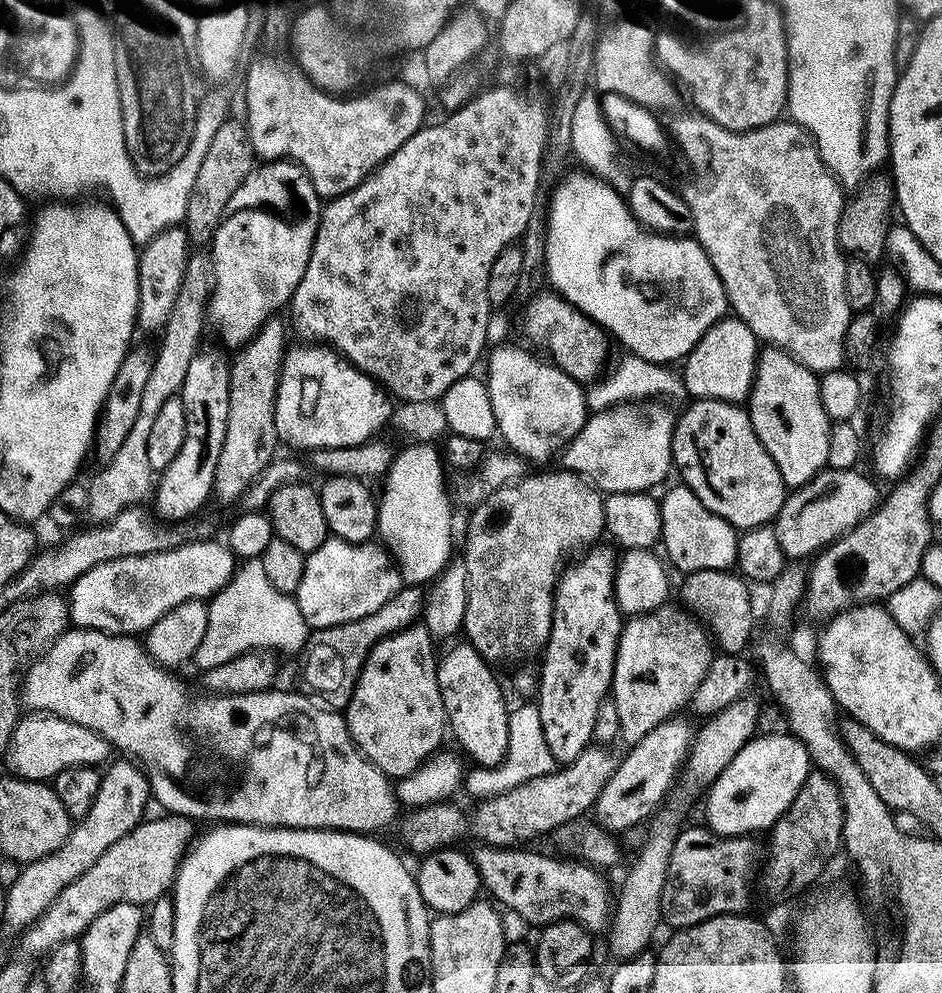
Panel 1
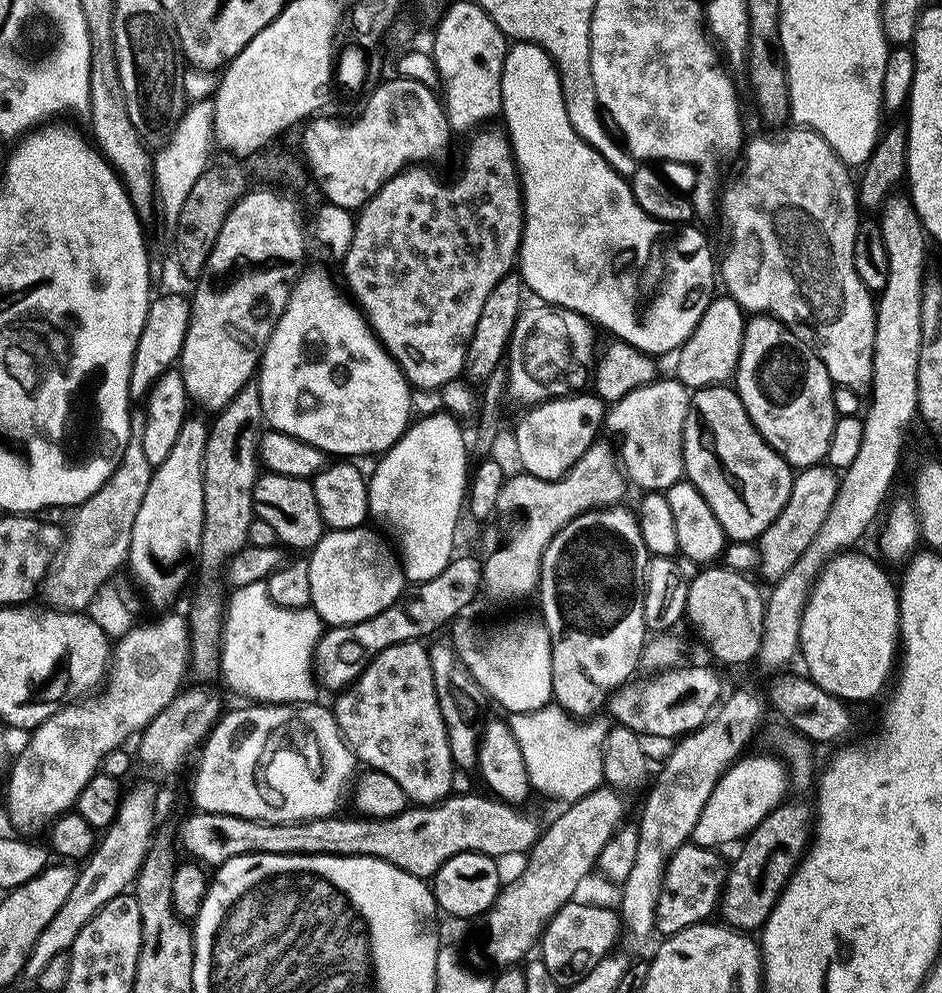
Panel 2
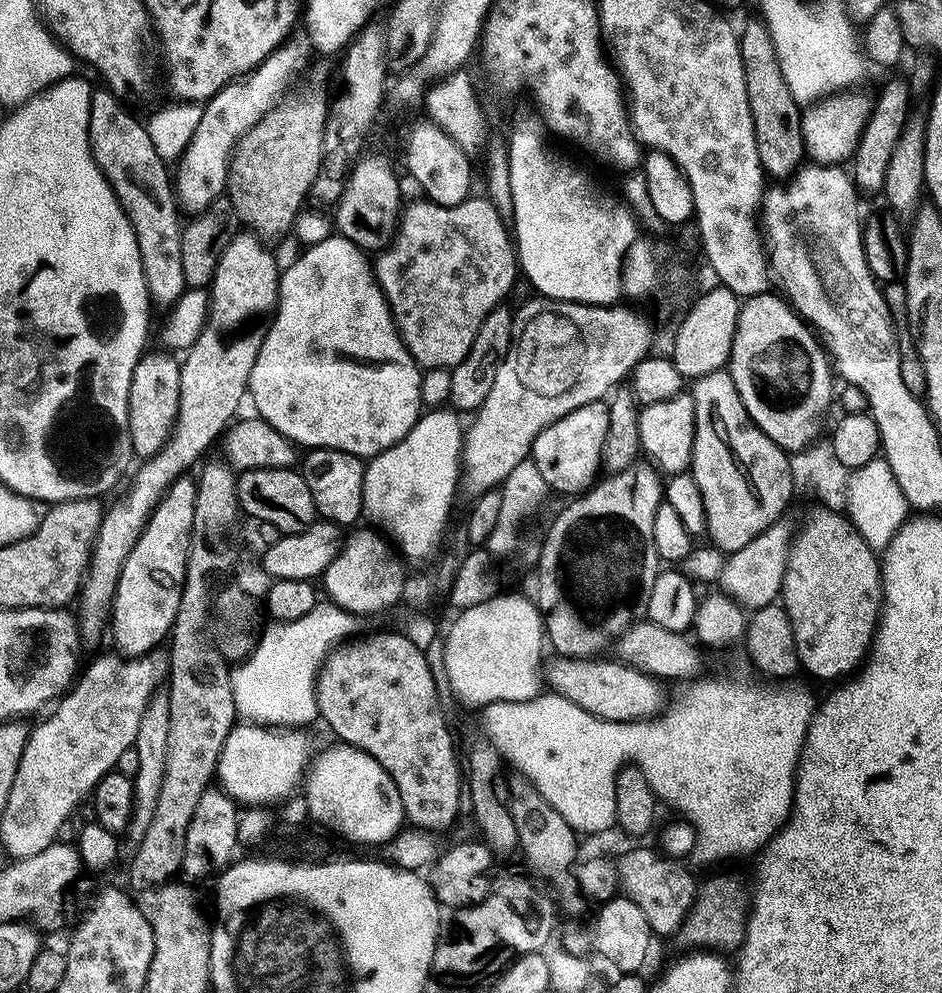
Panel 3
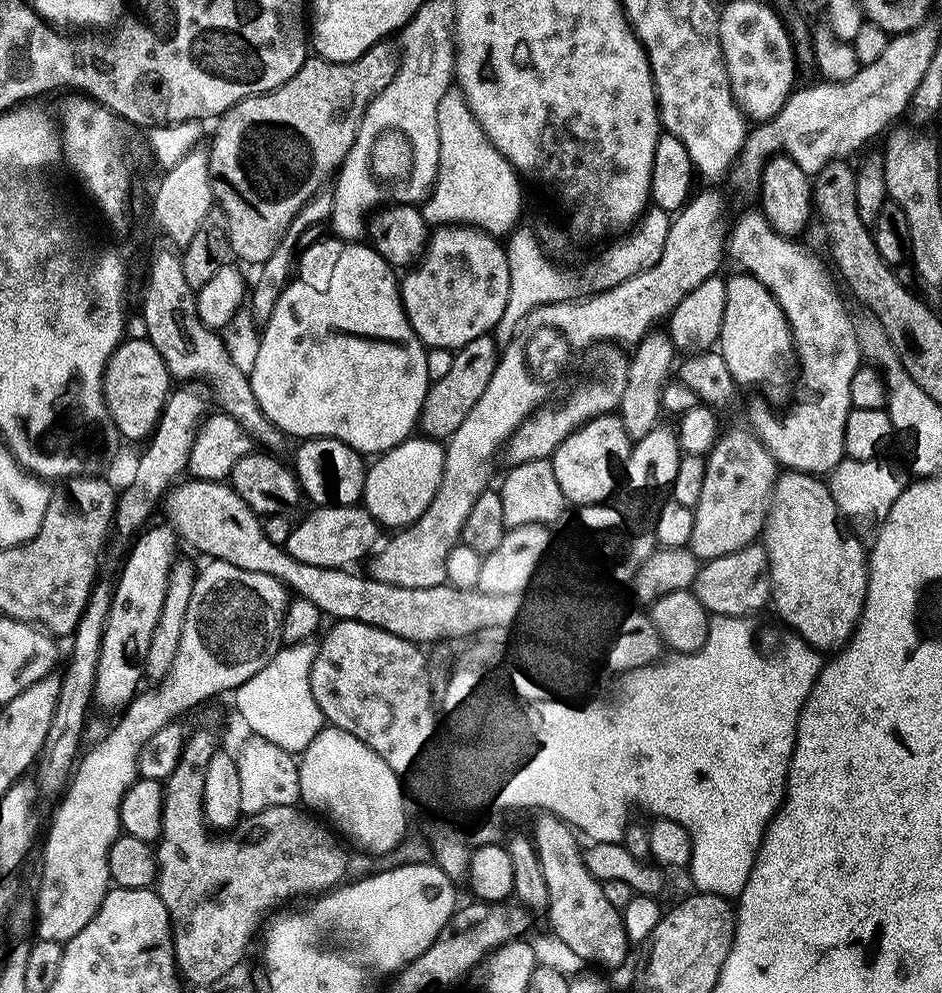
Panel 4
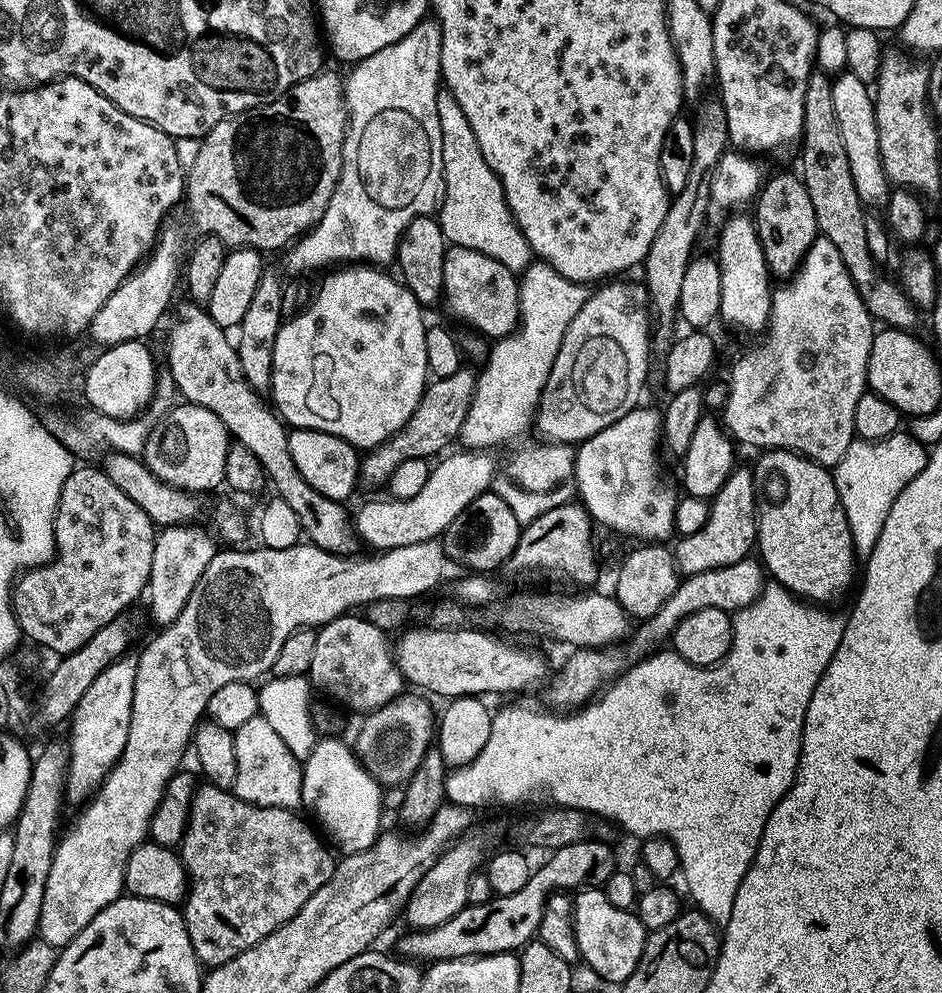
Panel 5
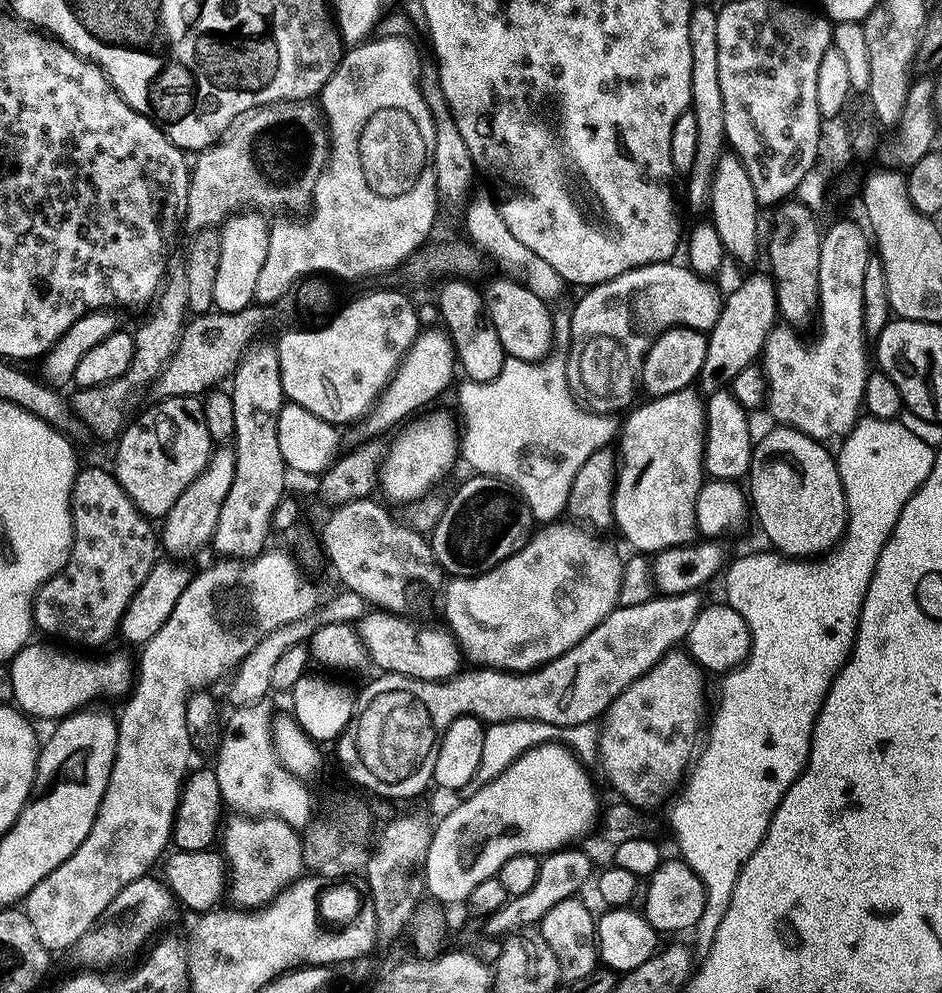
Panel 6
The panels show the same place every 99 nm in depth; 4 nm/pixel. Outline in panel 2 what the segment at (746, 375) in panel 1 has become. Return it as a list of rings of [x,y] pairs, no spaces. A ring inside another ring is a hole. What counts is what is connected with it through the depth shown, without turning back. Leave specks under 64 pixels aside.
[[[727,294],[717,295],[706,306],[706,314],[694,326],[694,334],[675,353],[675,379],[685,384],[689,390],[709,388],[711,384],[727,385],[735,377],[738,358],[742,350],[742,334],[746,323],[746,313]]]

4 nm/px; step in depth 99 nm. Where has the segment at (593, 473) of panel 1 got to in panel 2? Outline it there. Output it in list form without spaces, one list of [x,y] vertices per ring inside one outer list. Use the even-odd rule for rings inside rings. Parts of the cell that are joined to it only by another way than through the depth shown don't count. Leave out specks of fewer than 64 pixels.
[[[657,378],[651,384],[642,386],[638,390],[630,390],[621,400],[615,401],[606,412],[606,428],[620,439],[618,444],[618,463],[629,485],[637,484],[644,492],[664,492],[674,486],[684,476],[684,455],[682,442],[684,441],[684,427],[690,390],[675,378],[663,380]]]

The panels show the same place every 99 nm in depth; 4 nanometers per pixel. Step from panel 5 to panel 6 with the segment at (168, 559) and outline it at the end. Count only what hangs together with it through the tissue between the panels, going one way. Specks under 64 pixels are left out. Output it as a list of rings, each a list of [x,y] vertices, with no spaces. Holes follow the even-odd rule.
[[[220,446],[213,451],[208,459],[208,465],[204,472],[182,490],[178,502],[169,510],[167,516],[163,517],[164,532],[159,533],[158,540],[172,556],[192,556],[199,548],[204,548],[207,544],[213,543],[215,527],[218,526],[219,511],[222,509],[222,502],[226,499],[226,494],[230,491],[231,483],[235,474],[235,450],[232,446]]]

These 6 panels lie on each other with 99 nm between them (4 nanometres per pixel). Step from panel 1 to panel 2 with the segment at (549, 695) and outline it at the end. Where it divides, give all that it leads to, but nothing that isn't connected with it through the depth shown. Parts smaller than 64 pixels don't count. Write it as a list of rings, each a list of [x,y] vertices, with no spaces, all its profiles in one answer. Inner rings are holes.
[[[613,506],[610,508],[594,508],[591,512],[584,512],[578,518],[566,522],[554,538],[550,538],[550,546],[542,554],[540,563],[540,612],[542,623],[550,634],[550,650],[552,651],[552,698],[559,707],[563,708],[569,716],[573,718],[592,718],[596,711],[603,709],[608,703],[609,696],[621,685],[629,683],[632,676],[642,664],[644,646],[646,643],[646,629],[644,626],[644,585],[646,583],[646,573],[650,553],[646,542],[642,542],[642,530],[638,526],[638,518],[635,511],[630,507]]]

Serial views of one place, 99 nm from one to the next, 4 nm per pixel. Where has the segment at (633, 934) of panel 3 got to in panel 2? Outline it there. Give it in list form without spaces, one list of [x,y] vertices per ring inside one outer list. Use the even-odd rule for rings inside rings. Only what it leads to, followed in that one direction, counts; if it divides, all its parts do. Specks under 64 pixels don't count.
[[[568,901],[556,911],[538,942],[539,957],[551,972],[563,974],[572,968],[587,971],[615,949],[618,934],[621,935],[622,921],[615,909],[578,901]]]

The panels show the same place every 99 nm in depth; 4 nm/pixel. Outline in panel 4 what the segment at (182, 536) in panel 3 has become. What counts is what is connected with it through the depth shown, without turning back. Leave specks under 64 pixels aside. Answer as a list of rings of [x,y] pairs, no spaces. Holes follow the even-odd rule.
[[[160,522],[157,528],[151,528],[144,530],[149,530],[149,532],[141,531],[135,537],[135,539],[137,538],[136,545],[129,550],[128,561],[125,562],[124,569],[120,572],[120,581],[115,581],[112,589],[110,614],[108,615],[108,624],[102,634],[102,646],[98,658],[96,681],[94,682],[95,703],[101,704],[104,708],[123,710],[127,708],[133,696],[141,691],[140,679],[145,679],[146,676],[146,658],[150,654],[150,640],[154,638],[154,626],[158,626],[158,620],[162,614],[162,602],[166,598],[168,575],[178,556],[176,553],[178,537],[171,527],[167,523]]]

